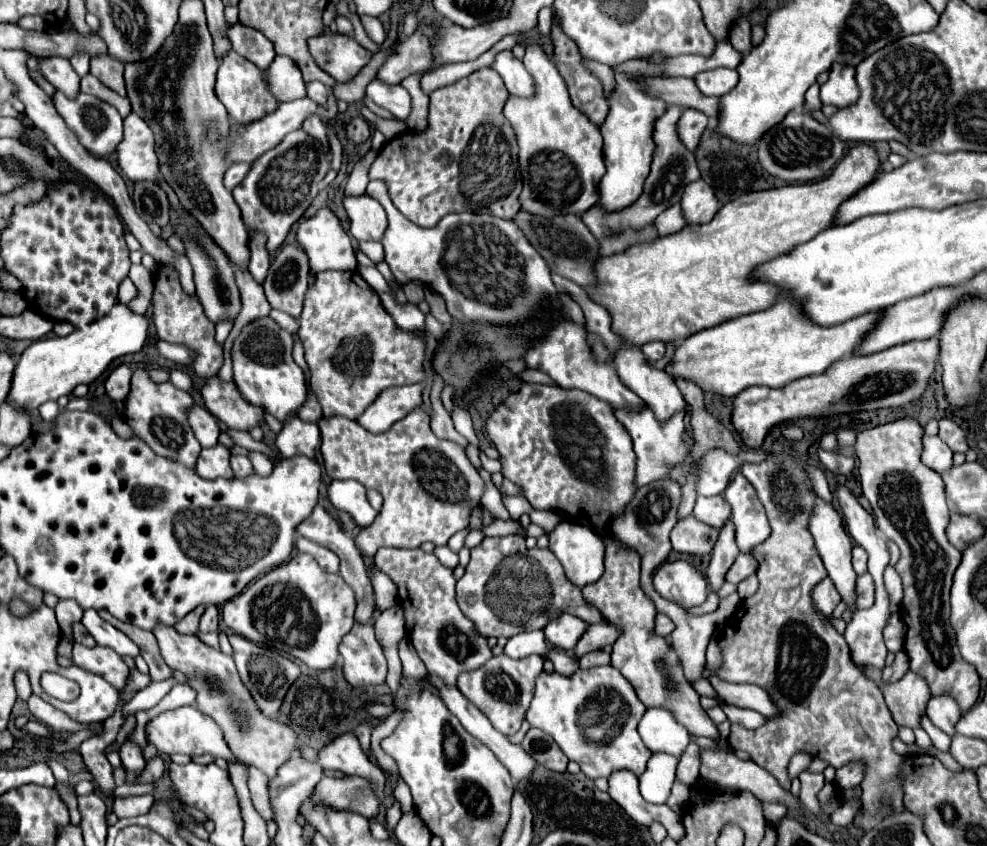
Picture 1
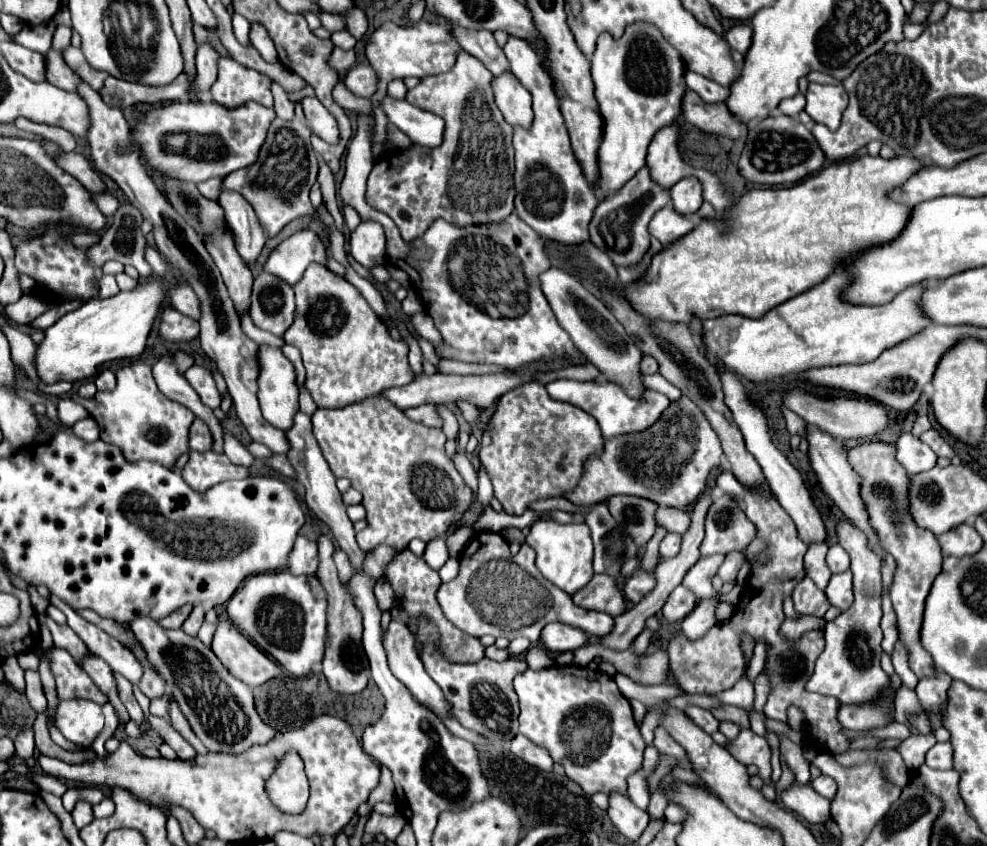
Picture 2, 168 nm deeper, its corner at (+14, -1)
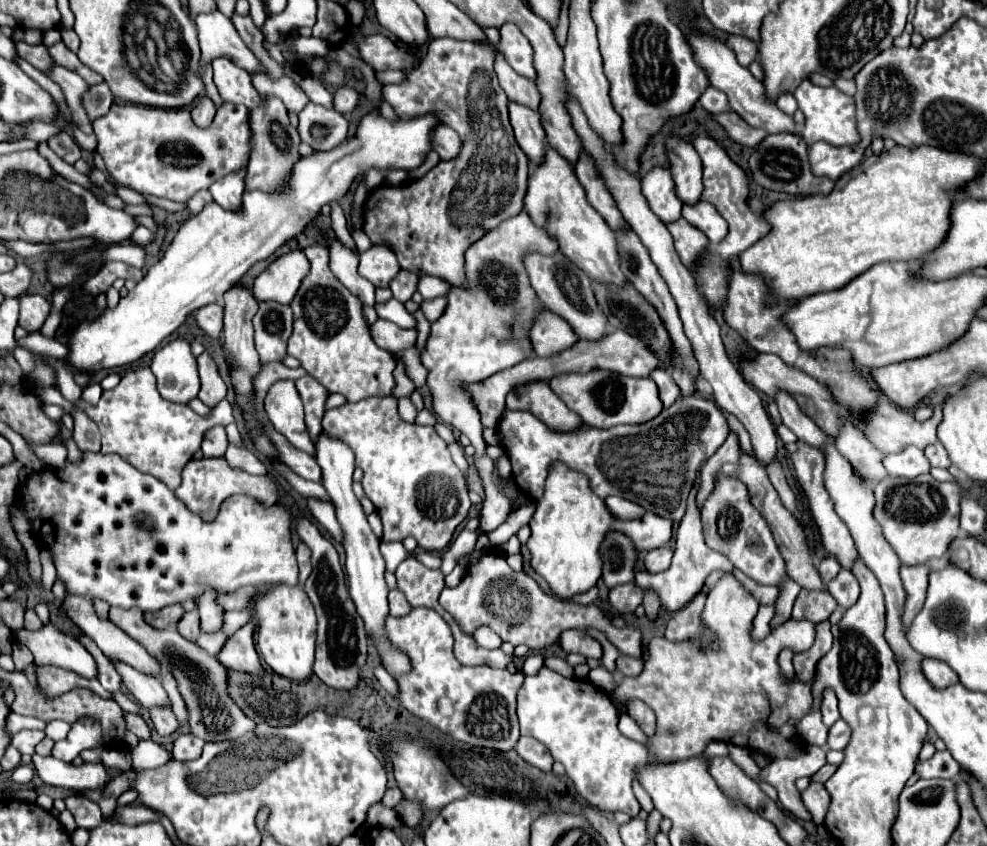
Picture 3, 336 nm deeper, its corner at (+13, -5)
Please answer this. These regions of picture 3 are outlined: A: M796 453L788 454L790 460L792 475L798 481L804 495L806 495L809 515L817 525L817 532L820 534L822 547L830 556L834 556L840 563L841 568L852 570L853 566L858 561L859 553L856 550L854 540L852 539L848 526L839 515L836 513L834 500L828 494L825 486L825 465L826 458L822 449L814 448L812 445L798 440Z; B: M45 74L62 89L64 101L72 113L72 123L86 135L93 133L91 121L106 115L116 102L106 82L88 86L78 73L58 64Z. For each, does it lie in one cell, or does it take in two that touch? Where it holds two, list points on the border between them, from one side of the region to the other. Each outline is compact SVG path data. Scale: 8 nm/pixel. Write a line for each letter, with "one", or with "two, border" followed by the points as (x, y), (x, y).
A: one
B: two, border (89, 86), (82, 93), (80, 102), (86, 115), (91, 120)

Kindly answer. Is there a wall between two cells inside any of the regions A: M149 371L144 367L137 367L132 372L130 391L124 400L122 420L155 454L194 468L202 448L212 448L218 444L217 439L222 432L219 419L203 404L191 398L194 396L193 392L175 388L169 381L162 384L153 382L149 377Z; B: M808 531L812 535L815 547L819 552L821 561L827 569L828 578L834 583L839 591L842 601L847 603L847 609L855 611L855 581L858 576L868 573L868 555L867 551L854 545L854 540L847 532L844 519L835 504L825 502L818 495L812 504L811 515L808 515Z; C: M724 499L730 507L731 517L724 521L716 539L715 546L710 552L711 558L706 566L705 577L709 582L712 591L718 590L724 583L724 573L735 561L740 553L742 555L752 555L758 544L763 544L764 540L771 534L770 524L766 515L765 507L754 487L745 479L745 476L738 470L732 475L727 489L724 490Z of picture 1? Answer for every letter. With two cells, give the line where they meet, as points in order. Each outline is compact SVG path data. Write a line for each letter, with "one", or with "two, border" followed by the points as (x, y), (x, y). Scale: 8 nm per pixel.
A: two, border (197, 403), (189, 409), (187, 418), (195, 439), (202, 447)
B: two, border (854, 545), (851, 550), (851, 563), (852, 569), (858, 575)
C: two, border (730, 519), (735, 530), (735, 543), (740, 552)

